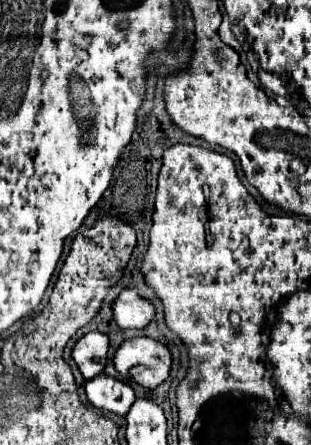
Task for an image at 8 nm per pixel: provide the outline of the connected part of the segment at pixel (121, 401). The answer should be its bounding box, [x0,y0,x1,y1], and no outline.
[85,373,135,417]

